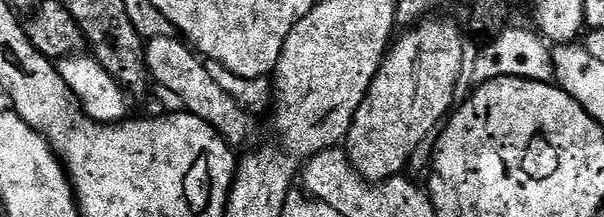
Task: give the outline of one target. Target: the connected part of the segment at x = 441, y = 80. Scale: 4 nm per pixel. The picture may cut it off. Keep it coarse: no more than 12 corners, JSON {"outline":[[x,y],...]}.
{"outline":[[426,19],[387,52],[344,145],[399,176],[455,108],[468,41]]}

